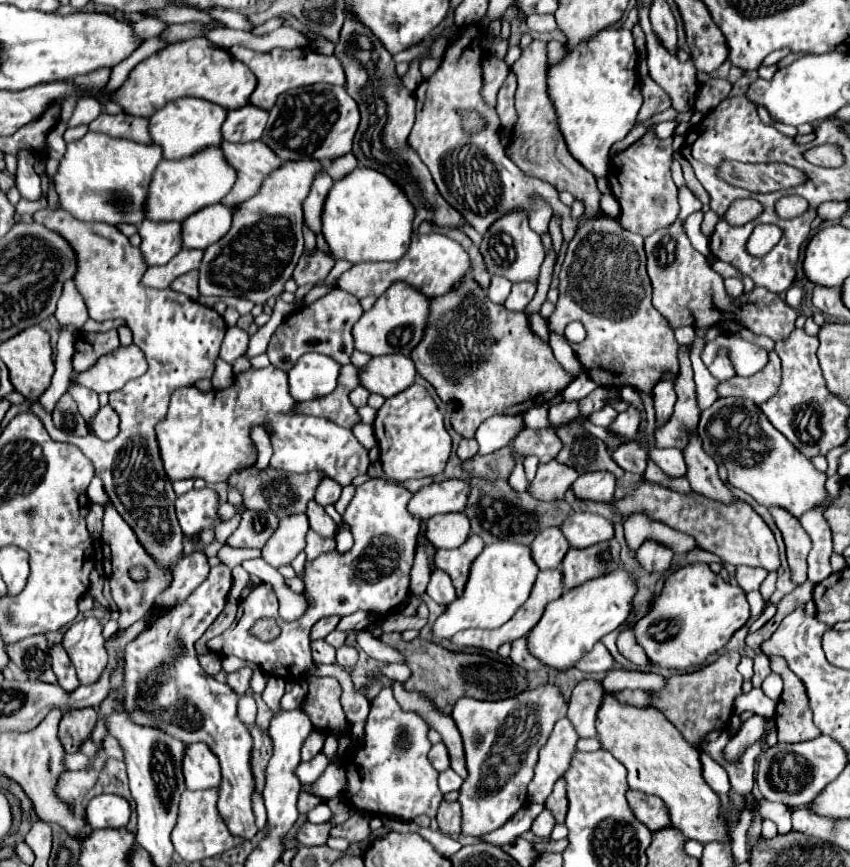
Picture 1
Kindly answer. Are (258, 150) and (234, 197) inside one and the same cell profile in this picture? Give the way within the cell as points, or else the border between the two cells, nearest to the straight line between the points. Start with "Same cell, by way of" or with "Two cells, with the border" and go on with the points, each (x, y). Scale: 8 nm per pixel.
Same cell, by way of (253, 174), (250, 185)

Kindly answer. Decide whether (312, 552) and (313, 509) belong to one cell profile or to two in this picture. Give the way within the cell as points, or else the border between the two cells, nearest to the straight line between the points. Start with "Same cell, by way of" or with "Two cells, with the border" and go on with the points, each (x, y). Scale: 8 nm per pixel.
Two cells, with the border (310, 529), (313, 529), (315, 532), (317, 532), (317, 534), (320, 534), (321, 536), (333, 538)

